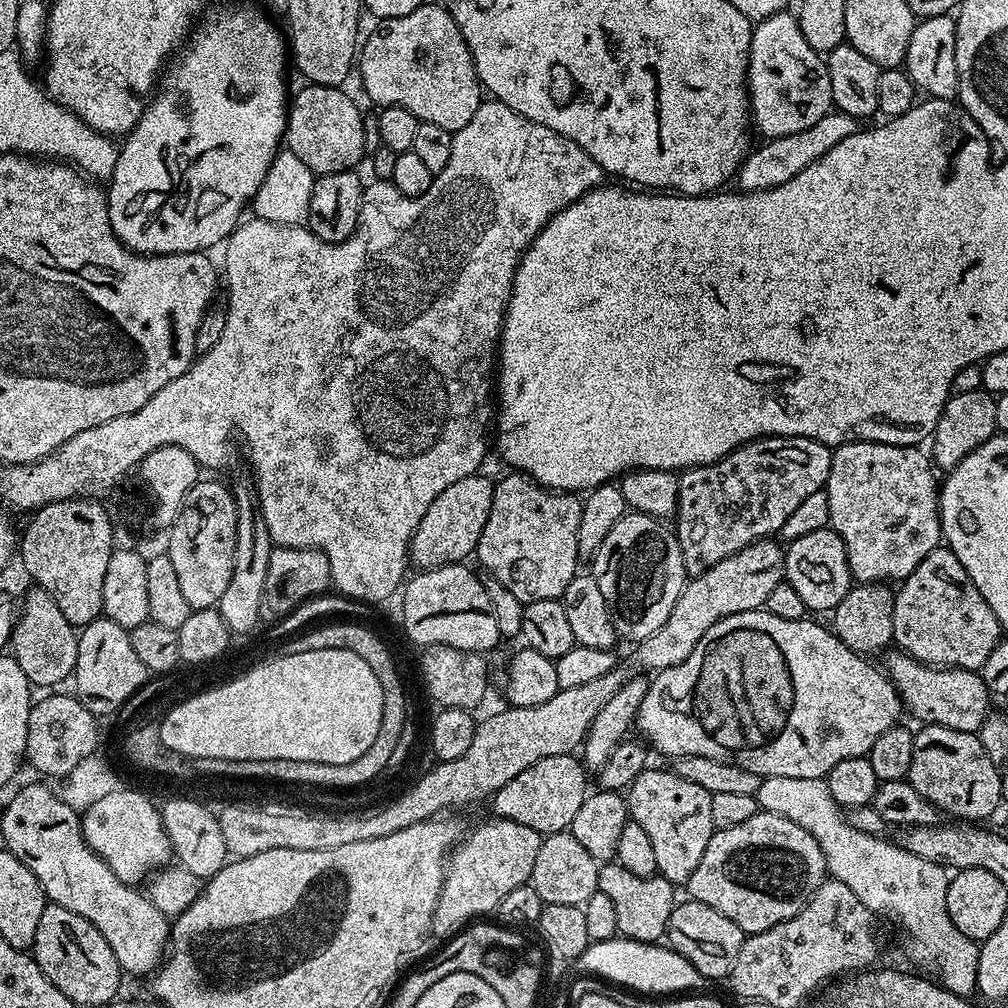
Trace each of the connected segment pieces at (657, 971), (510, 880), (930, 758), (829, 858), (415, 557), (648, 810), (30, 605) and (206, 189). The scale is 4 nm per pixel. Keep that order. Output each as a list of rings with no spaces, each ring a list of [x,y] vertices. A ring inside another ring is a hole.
[[[623,938],[598,940],[589,943],[578,964],[588,971],[585,973],[595,974],[608,982],[613,980],[616,984],[625,984],[628,990],[640,994],[692,994],[706,984],[706,977],[693,964],[686,962],[682,954],[659,943],[643,944]]]
[[[491,818],[485,824],[480,824],[472,833],[465,835],[451,853],[444,868],[444,881],[440,887],[440,901],[436,904],[436,913],[432,919],[431,935],[451,938],[457,932],[468,927],[477,918],[495,913],[496,907],[515,890],[517,886],[529,883],[534,870],[534,858],[538,858],[538,846],[542,839],[541,833],[530,830],[530,826],[522,826],[522,822]]]
[[[924,724],[921,732],[914,735],[914,758],[910,758],[910,770],[906,779],[930,802],[939,808],[945,817],[957,816],[960,822],[984,822],[987,816],[996,812],[996,807],[1002,803],[1000,794],[1000,781],[1002,772],[994,762],[990,760],[982,742],[979,741],[977,733],[963,732],[962,730],[950,730],[946,726],[937,724]]]
[[[765,776],[755,797],[763,811],[798,822],[802,830],[819,842],[831,879],[846,882],[874,914],[896,915],[897,922],[908,935],[908,956],[921,968],[917,968],[921,973],[935,978],[941,988],[959,996],[968,998],[976,992],[980,946],[950,922],[946,910],[950,872],[945,865],[926,862],[926,858],[902,850],[902,846],[891,839],[854,830],[834,802],[827,779]]]
[[[484,474],[458,478],[458,482],[446,486],[446,490],[442,490],[442,494],[430,502],[430,510],[422,514],[422,522],[418,522],[414,530],[410,545],[411,563],[423,570],[467,561],[467,556],[475,553],[478,538],[482,538],[486,518],[490,518],[493,487],[493,481],[488,481]]]
[[[648,766],[627,787],[626,799],[629,817],[650,837],[657,873],[674,886],[687,885],[690,874],[702,862],[714,831],[710,814],[712,793],[702,790],[695,782],[686,782],[675,770],[667,772],[664,768]]]
[[[35,586],[29,588],[29,592],[24,596],[24,605],[22,603],[19,605],[16,625],[12,628],[10,655],[16,659],[18,666],[22,666],[22,674],[26,674],[28,683],[32,685],[33,689],[48,688],[44,690],[52,690],[57,687],[55,684],[62,683],[67,676],[69,679],[75,673],[80,637],[73,624],[66,622],[66,614],[62,614],[58,602],[54,602],[54,598],[50,598],[50,594],[46,594],[46,590]]]
[[[232,8],[220,13],[211,12],[209,11],[191,29],[186,43],[179,49],[175,59],[167,65],[166,71],[159,81],[158,91],[149,99],[140,120],[132,127],[131,132],[123,141],[118,154],[118,166],[114,166],[114,174],[106,188],[110,226],[114,230],[114,234],[129,250],[145,256],[165,256],[171,252],[204,252],[212,250],[208,248],[214,247],[215,244],[216,247],[223,245],[224,241],[232,235],[237,224],[241,223],[240,211],[249,207],[258,186],[262,186],[262,178],[266,178],[266,170],[270,170],[272,160],[276,153],[281,151],[282,141],[286,136],[290,91],[288,92],[288,84],[284,81],[286,40],[281,29],[279,32],[264,16],[247,16],[246,13],[235,12]]]

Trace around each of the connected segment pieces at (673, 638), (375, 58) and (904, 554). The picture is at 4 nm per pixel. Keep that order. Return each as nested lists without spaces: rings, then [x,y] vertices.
[[[772,538],[755,540],[750,546],[738,550],[738,554],[722,558],[718,566],[710,566],[710,570],[691,577],[678,594],[678,602],[674,602],[670,618],[666,618],[650,638],[639,641],[637,662],[651,670],[678,666],[678,662],[686,662],[686,658],[690,658],[690,650],[698,646],[702,634],[706,634],[714,622],[722,622],[722,618],[730,618],[730,614],[763,609],[774,586],[785,583],[785,549],[779,548],[776,542]]]
[[[424,2],[418,10],[402,18],[381,20],[375,26],[377,28],[368,37],[363,37],[362,47],[358,52],[358,76],[360,72],[365,94],[376,106],[410,110],[410,114],[414,114],[419,120],[434,122],[434,126],[442,126],[442,130],[453,134],[462,130],[462,126],[466,126],[466,122],[474,118],[482,102],[482,85],[470,50],[462,38],[462,30],[458,30],[452,15],[439,3]]]
[[[853,440],[833,451],[826,485],[827,523],[846,546],[853,581],[862,584],[902,582],[916,569],[918,562],[926,558],[926,554],[941,547],[938,476],[936,480],[931,459],[920,451],[919,447],[910,444],[879,444],[873,440]]]

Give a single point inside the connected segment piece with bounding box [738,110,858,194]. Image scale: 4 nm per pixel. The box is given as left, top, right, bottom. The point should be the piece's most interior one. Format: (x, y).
(778, 160)

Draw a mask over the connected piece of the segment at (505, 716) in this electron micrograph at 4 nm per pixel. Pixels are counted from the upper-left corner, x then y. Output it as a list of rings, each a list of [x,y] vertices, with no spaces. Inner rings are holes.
[[[615,667],[610,670],[610,674],[602,674],[602,678],[594,678],[591,682],[585,682],[583,686],[561,688],[559,692],[554,694],[554,698],[542,702],[542,706],[522,706],[521,708],[504,706],[501,712],[496,712],[493,716],[486,717],[485,720],[481,719],[474,730],[474,738],[470,742],[470,747],[466,749],[466,754],[462,754],[462,758],[458,758],[457,760],[441,760],[433,763],[433,768],[430,769],[413,788],[406,789],[397,800],[390,801],[385,808],[380,808],[377,812],[364,812],[361,816],[331,816],[328,812],[295,812],[292,808],[286,809],[285,812],[279,812],[276,808],[255,808],[252,804],[228,804],[224,809],[219,809],[218,812],[220,825],[222,826],[222,838],[226,838],[226,846],[228,847],[229,853],[236,858],[253,856],[266,850],[330,850],[334,846],[346,846],[349,842],[366,842],[370,838],[386,838],[386,834],[394,834],[394,830],[406,830],[406,826],[414,826],[414,822],[422,822],[423,820],[428,820],[431,816],[440,816],[449,810],[456,810],[452,808],[464,808],[467,804],[478,803],[479,800],[484,800],[484,802],[491,801],[496,792],[502,790],[502,786],[506,786],[506,782],[510,782],[510,778],[522,774],[522,770],[534,766],[534,762],[542,762],[542,758],[554,758],[555,756],[566,756],[575,753],[577,749],[583,745],[584,736],[588,732],[588,727],[592,725],[596,716],[603,713],[606,702],[610,702],[614,690],[618,690],[618,686],[622,682],[620,671],[621,669],[619,667]]]

